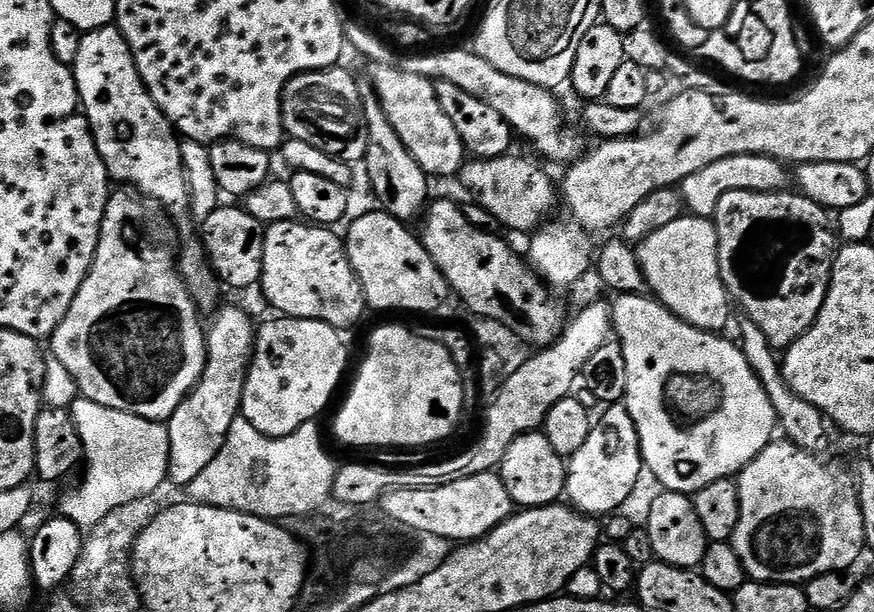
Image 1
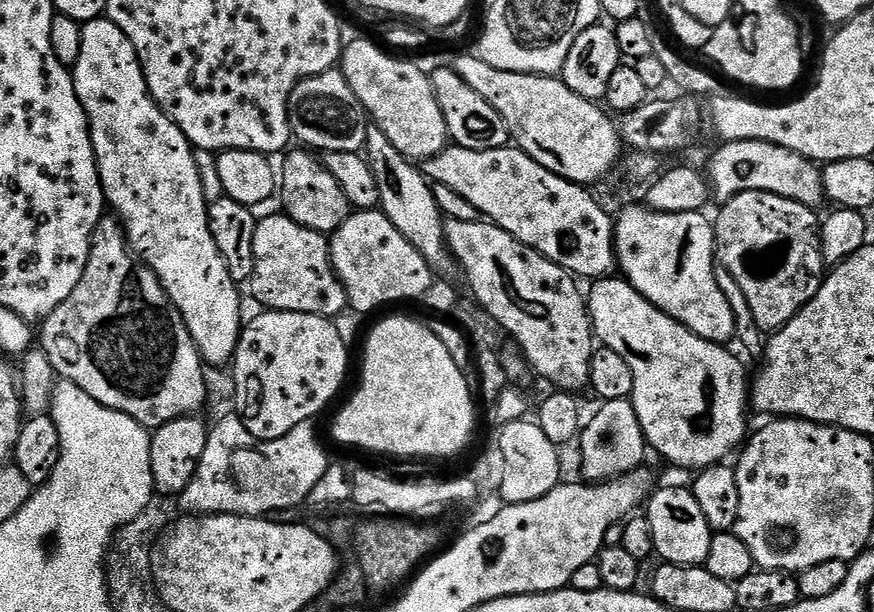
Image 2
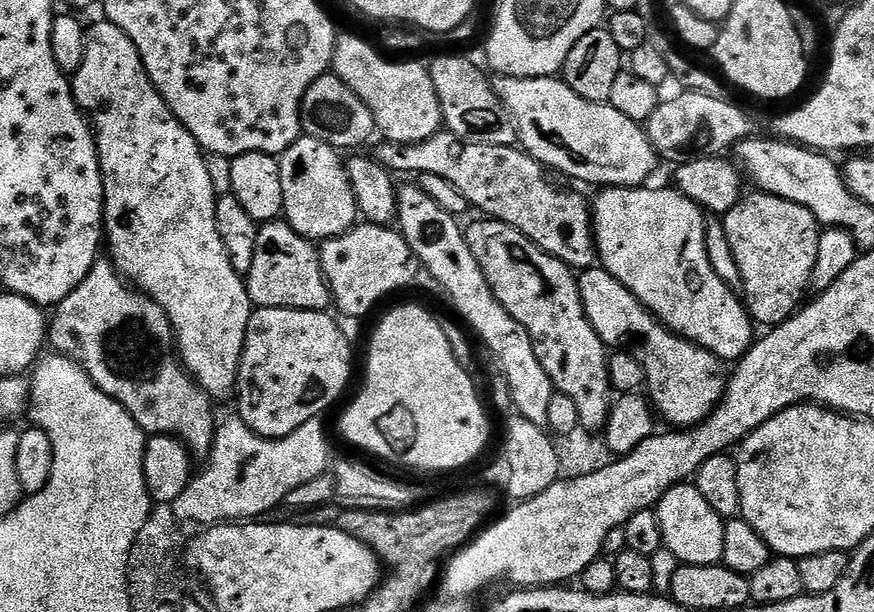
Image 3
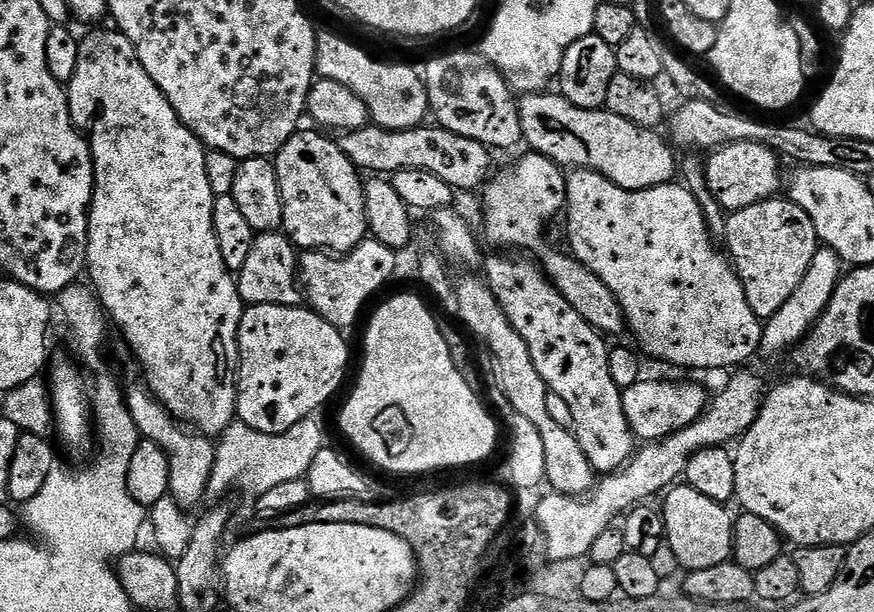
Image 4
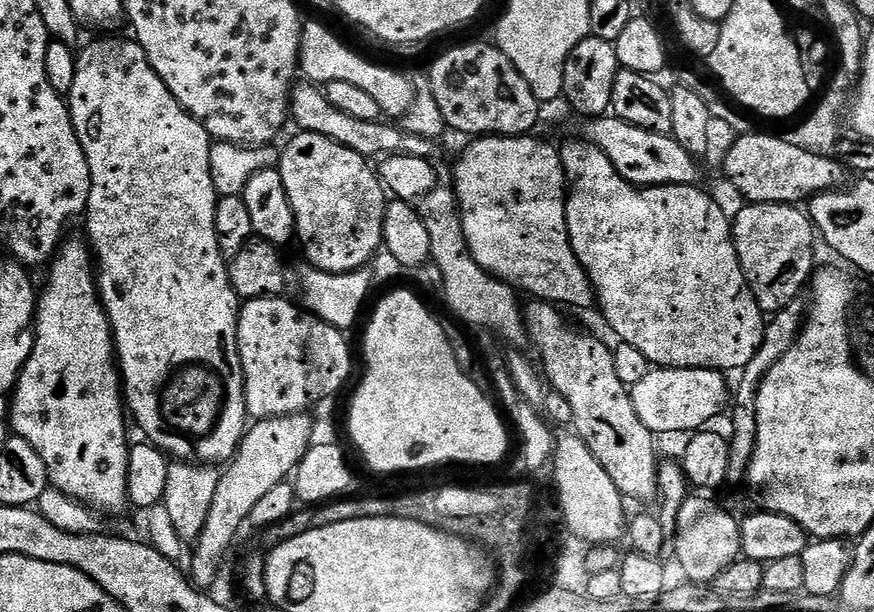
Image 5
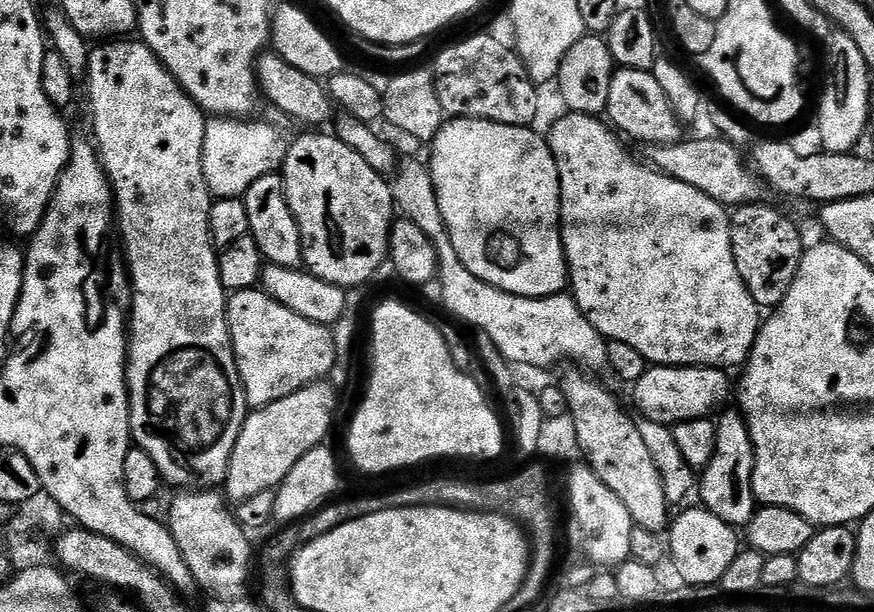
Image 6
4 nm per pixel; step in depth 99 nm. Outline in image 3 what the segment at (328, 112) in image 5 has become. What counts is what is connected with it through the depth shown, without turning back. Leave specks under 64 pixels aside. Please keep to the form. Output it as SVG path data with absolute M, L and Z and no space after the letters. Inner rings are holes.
M441 130L413 144L380 142L374 159L393 174L409 172L412 178L422 174L446 178L446 182L450 182L450 186L454 186L473 209L480 211L477 213L517 228L543 252L558 258L573 270L591 268L597 263L589 201L584 201L576 192L555 188L548 181L549 173L544 165L519 147L466 144L453 132Z

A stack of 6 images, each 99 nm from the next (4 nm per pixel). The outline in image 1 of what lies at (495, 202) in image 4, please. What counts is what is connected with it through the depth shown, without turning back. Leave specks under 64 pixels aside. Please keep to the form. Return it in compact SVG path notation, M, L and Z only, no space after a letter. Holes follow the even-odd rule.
M620 294L615 299L616 301L613 299L610 304L612 326L615 339L622 346L622 354L626 358L626 394L624 395L623 403L626 405L630 418L638 430L640 452L644 456L645 469L649 473L652 471L652 476L661 484L659 486L661 489L685 494L695 494L698 490L702 490L702 486L710 486L710 482L735 477L747 464L754 462L754 458L758 458L758 454L762 454L762 450L766 450L766 446L772 443L774 439L772 431L775 430L776 432L778 428L774 406L771 405L770 398L767 397L762 382L744 357L741 345L736 342L731 344L730 341L723 340L725 338L723 335L715 332L704 332L684 320L679 320L672 311L665 308L659 300L651 295L625 296Z

